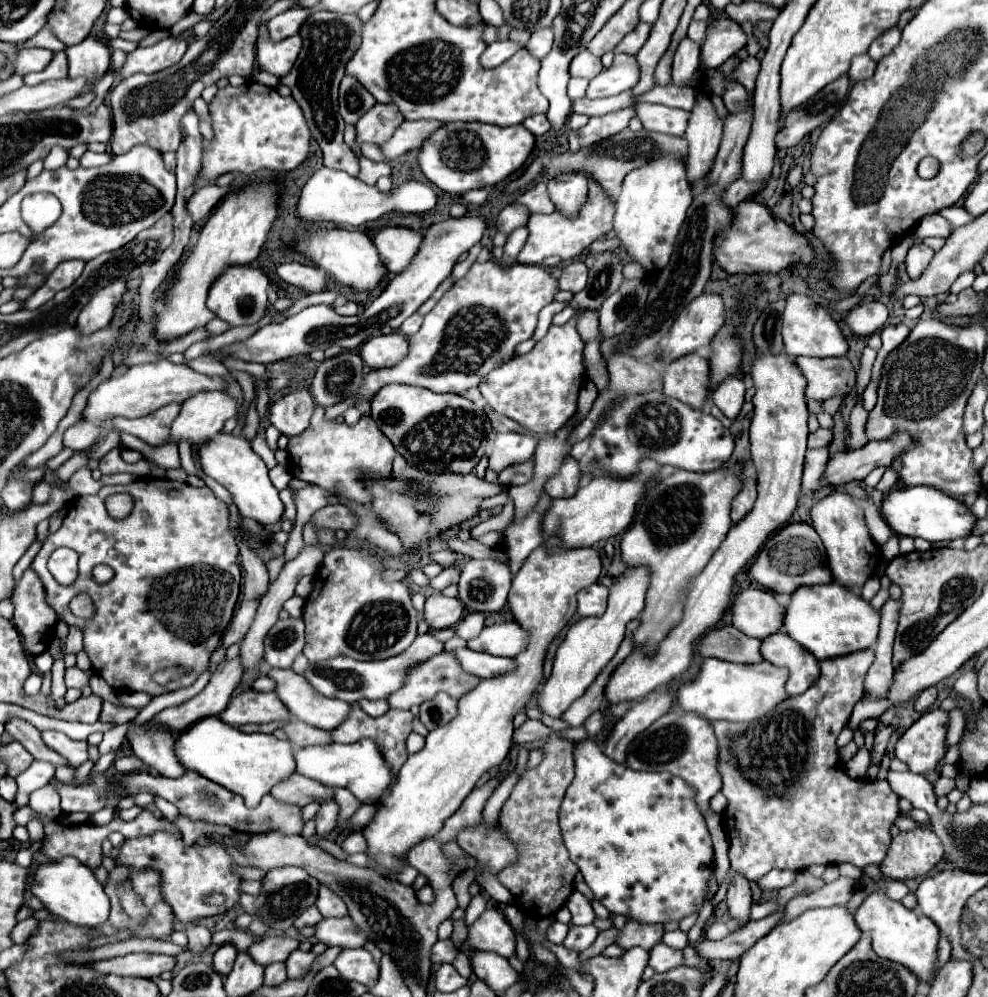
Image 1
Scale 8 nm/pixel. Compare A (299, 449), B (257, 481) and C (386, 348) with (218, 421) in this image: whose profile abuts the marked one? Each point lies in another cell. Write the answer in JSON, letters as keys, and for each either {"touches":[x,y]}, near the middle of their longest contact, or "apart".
{"A":"apart","B":{"touches":[210,437]},"C":"apart"}

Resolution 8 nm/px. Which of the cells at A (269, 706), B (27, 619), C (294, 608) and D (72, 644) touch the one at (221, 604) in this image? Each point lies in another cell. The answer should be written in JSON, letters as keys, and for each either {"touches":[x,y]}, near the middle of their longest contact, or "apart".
{"A":"apart","B":{"touches":[45,593]},"C":"apart","D":{"touches":[80,632]}}

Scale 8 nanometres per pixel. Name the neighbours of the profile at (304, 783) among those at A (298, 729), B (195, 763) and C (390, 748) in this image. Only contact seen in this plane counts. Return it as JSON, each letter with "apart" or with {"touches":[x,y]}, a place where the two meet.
{"A":"apart","B":{"touches":[281,782]},"C":"apart"}

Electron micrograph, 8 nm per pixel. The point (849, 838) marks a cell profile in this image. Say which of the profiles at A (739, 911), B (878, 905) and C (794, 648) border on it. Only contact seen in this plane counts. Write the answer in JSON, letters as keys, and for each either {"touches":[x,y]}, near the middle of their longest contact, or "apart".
{"A":{"touches":[731,879]},"B":"apart","C":{"touches":[810,685]}}

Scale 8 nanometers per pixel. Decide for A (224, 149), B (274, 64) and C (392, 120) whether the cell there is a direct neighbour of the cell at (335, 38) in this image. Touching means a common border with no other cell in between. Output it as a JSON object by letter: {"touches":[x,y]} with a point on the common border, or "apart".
{"A":{"touches":[302,114]},"B":{"touches":[297,57]},"C":{"touches":[354,154]}}

